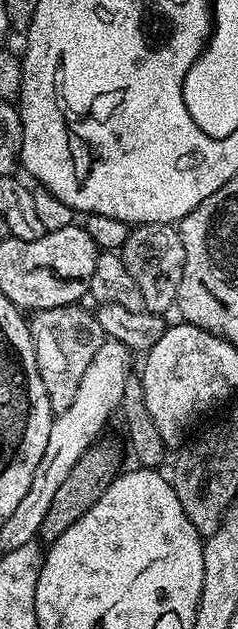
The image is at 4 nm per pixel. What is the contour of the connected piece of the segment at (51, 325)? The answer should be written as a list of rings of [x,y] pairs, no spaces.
[[[83,304],[63,305],[38,309],[31,314],[28,330],[32,333],[34,355],[38,363],[38,375],[42,375],[42,384],[46,387],[46,395],[50,399],[53,410],[57,414],[66,411],[74,397],[78,395],[78,385],[82,383],[82,375],[86,375],[86,367],[90,367],[90,359],[98,352],[98,347],[106,339],[102,327],[96,322],[95,312],[84,310]]]

